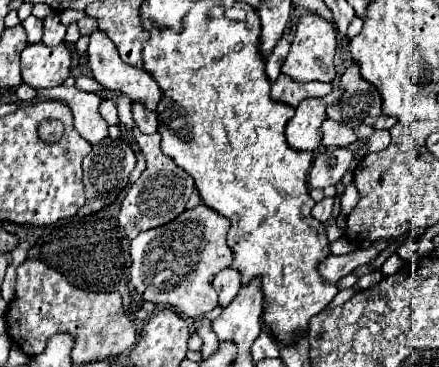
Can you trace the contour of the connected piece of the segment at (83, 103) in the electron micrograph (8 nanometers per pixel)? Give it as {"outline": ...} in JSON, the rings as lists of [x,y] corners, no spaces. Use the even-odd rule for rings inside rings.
{"outline":[[[57,86],[49,90],[39,90],[39,98],[43,100],[61,100],[65,102],[75,116],[75,130],[89,142],[97,144],[103,138],[109,136],[109,124],[101,118],[99,114],[99,104],[101,98],[91,92],[83,92],[79,88],[67,88],[67,86]]]}

